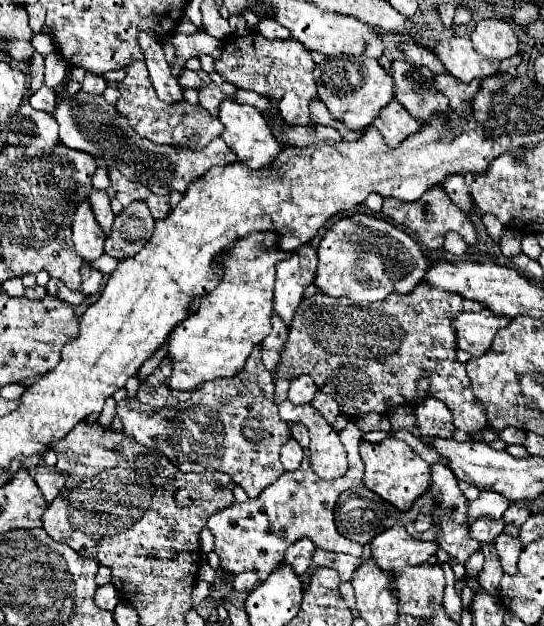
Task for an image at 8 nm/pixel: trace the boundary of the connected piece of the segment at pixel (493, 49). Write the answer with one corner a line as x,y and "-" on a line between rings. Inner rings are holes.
504,20
478,22
470,38
474,42
474,50
488,60
502,62
504,58
518,54
518,38
512,26

